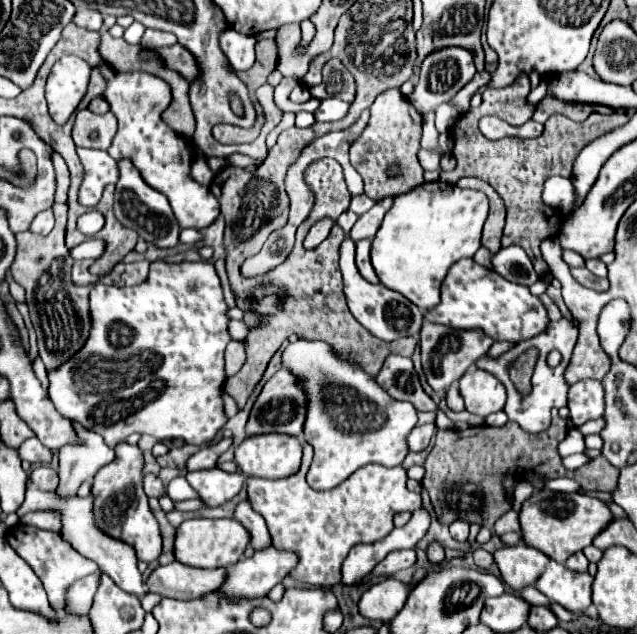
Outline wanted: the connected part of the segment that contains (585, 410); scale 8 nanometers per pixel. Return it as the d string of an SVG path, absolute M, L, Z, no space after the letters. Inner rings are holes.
M579 380L569 388L569 410L575 426L603 416L603 394L605 390L599 380Z

